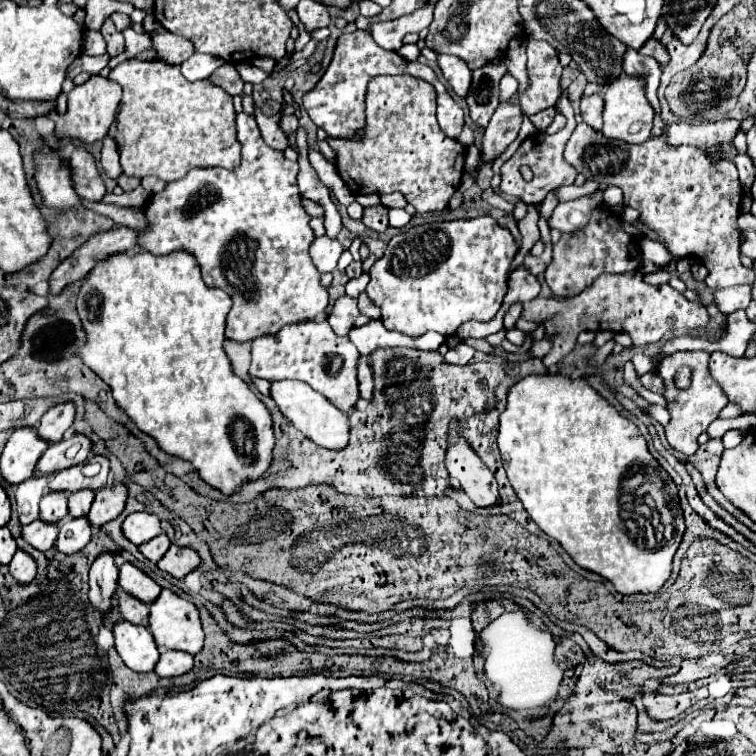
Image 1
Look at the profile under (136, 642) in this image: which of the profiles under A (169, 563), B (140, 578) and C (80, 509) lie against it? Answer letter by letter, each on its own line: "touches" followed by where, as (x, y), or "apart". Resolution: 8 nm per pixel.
A: apart
B: apart
C: apart

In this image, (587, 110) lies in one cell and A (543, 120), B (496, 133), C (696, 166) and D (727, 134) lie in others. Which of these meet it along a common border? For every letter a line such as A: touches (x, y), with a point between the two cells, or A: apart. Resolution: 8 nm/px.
A: apart
B: apart
C: touches (591, 126)
D: apart

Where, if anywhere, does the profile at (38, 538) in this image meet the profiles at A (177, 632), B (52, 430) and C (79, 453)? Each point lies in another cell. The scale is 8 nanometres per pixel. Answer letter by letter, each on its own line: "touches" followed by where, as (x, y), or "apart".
A: apart
B: apart
C: apart

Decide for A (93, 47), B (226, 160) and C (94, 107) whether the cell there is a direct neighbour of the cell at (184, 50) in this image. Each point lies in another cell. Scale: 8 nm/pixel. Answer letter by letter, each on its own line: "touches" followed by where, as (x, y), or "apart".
A: apart
B: touches (168, 63)
C: apart

